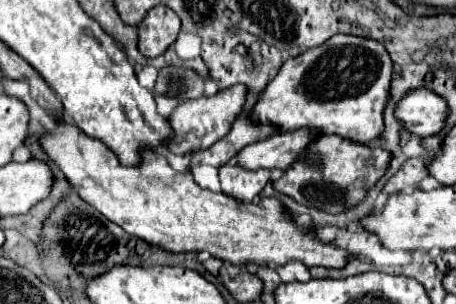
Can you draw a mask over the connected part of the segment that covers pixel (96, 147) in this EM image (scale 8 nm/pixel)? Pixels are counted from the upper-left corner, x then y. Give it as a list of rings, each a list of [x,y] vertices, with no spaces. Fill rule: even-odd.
[[[65,118],[55,120],[55,128],[47,130],[39,138],[41,150],[49,156],[51,162],[59,166],[59,170],[65,174],[69,184],[77,190],[77,194],[97,208],[107,220],[119,224],[125,232],[153,244],[161,246],[169,252],[201,252],[207,250],[213,258],[219,258],[223,262],[231,264],[257,264],[257,266],[285,266],[291,260],[297,260],[305,264],[307,268],[313,266],[325,266],[325,268],[343,268],[349,260],[355,256],[351,252],[345,252],[337,248],[335,244],[323,242],[317,238],[313,226],[301,226],[293,220],[293,216],[287,212],[283,202],[277,198],[261,198],[257,202],[237,202],[225,196],[223,192],[211,192],[201,188],[189,170],[175,172],[163,154],[153,152],[149,148],[141,150],[141,162],[137,166],[121,166],[117,156],[95,138],[85,136],[75,124],[67,122]]]

